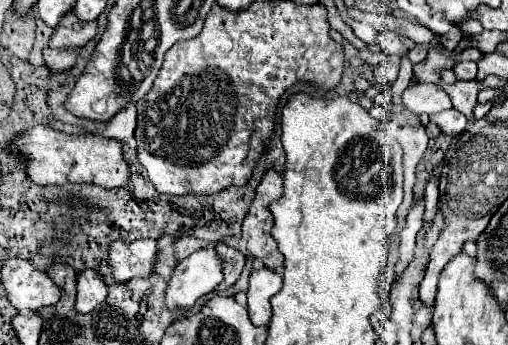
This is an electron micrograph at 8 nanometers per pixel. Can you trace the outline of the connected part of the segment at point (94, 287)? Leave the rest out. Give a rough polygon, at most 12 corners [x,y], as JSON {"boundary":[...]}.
{"boundary":[[96,270],[78,274],[76,310],[92,312],[106,300]]}

